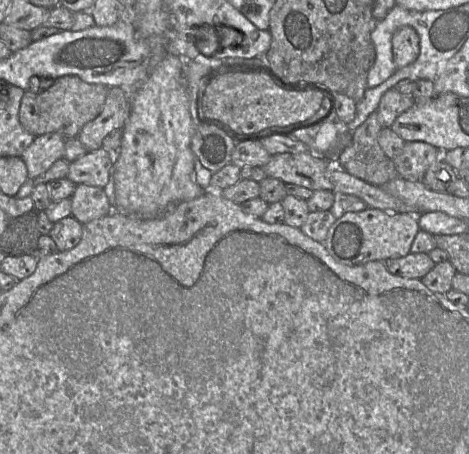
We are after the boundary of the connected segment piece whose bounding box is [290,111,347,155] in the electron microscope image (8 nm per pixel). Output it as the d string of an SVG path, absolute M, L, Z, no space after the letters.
M335 111L326 122L297 130L290 138L303 142L310 149L309 152L323 155L336 145L346 126Z

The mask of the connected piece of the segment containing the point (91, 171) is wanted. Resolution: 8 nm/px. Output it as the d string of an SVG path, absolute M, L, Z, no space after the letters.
M100 148L70 163L67 179L75 184L109 188L115 154Z

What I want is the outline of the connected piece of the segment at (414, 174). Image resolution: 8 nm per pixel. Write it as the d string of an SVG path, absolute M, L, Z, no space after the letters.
M422 141L406 142L400 153L393 158L398 177L409 181L422 181L429 167L442 158L442 152Z

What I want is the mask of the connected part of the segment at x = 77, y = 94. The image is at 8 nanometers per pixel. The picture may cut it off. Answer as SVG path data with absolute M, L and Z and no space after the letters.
M63 76L44 92L26 91L22 97L19 121L22 127L34 135L58 133L65 139L77 138L81 129L101 113L109 87L101 84L90 84L77 76Z

